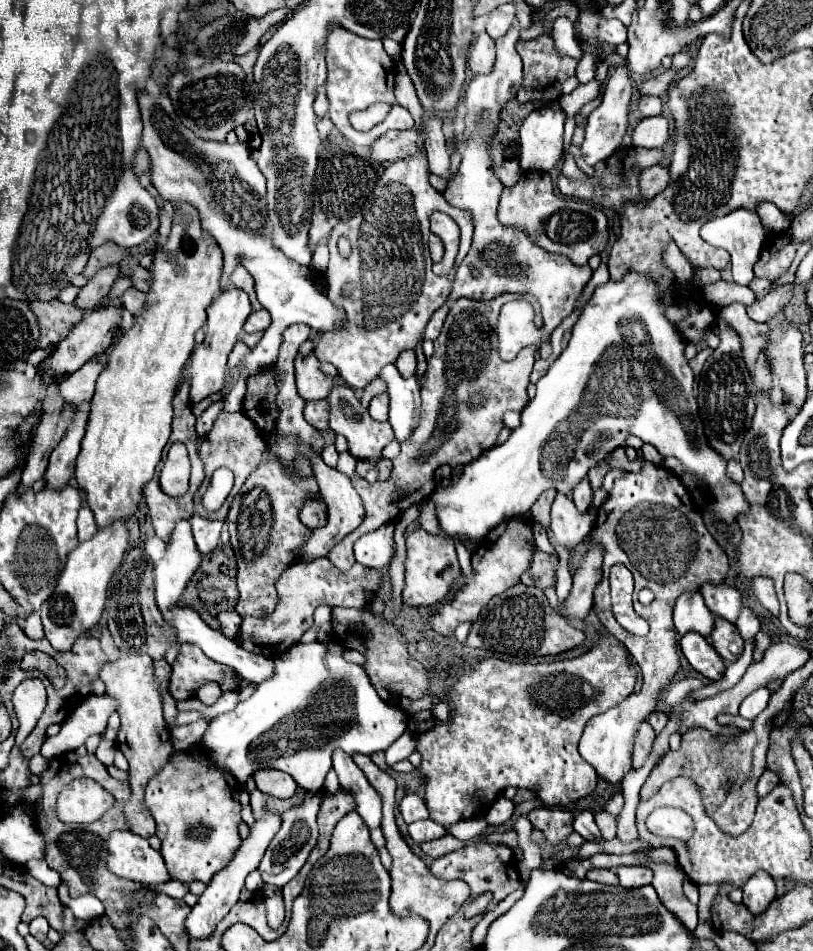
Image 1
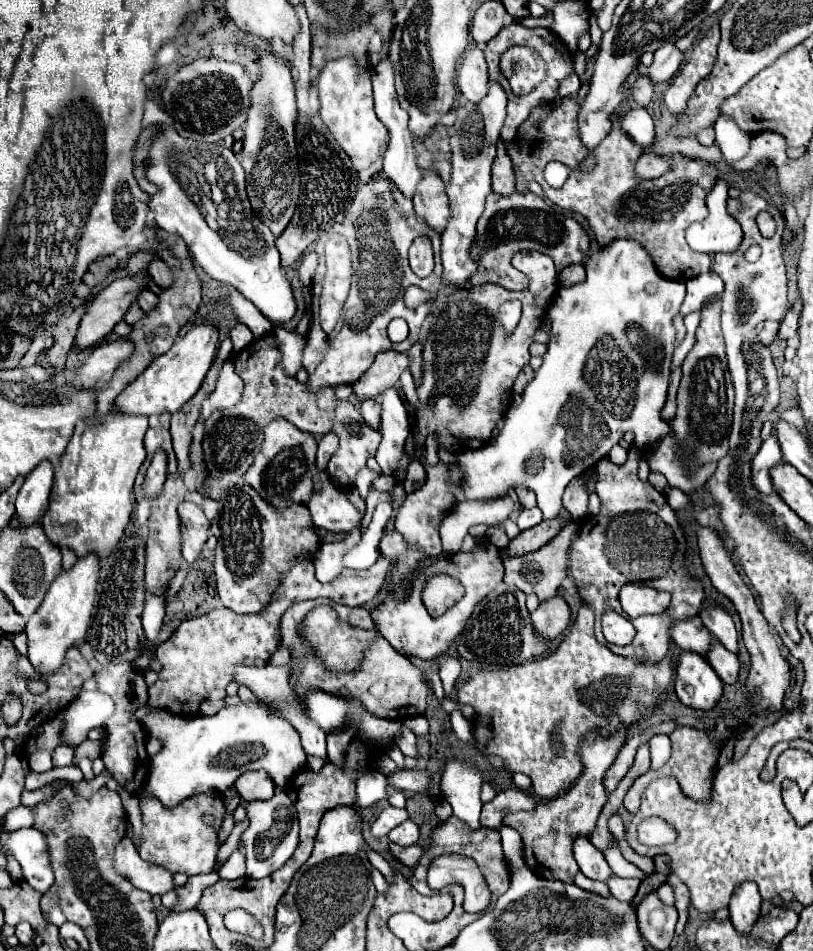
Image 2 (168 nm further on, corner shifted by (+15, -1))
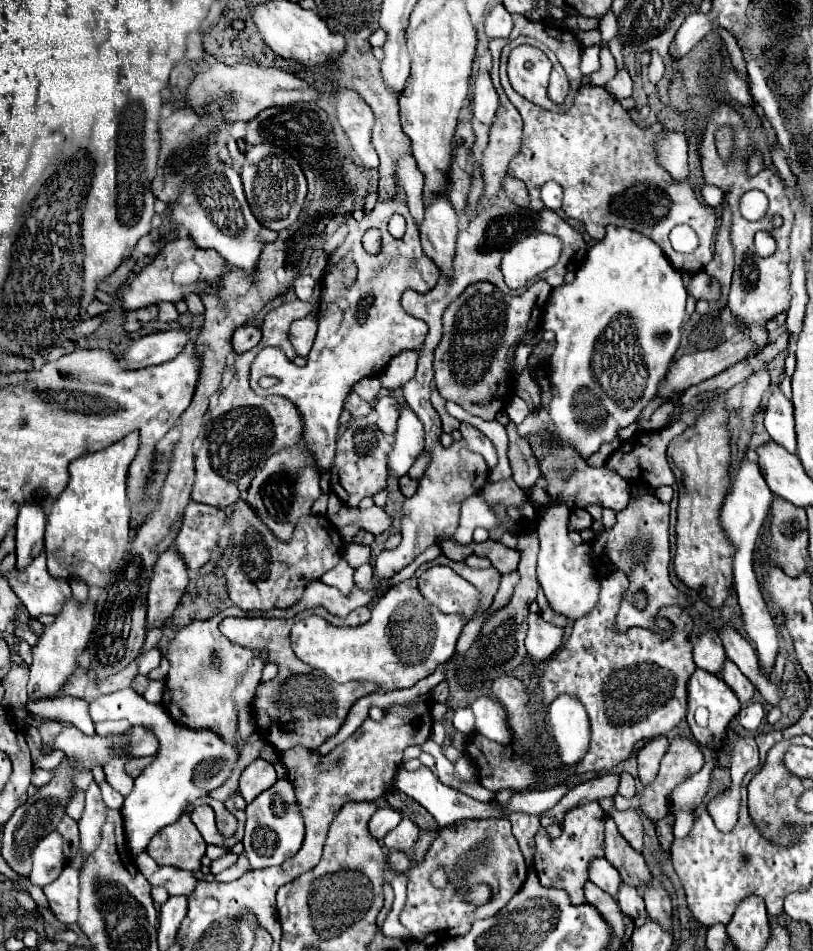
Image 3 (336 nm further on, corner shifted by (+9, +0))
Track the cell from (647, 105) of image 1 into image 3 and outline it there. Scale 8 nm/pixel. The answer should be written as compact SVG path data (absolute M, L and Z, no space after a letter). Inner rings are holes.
M650 50L650 56L652 56L652 60L650 60L650 66L648 66L648 76L650 76L650 82L656 84L664 74L664 60L658 54L658 50Z

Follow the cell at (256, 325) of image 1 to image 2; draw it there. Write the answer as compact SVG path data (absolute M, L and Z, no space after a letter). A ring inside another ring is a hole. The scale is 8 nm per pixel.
M236 323L234 329L230 331L230 339L234 343L234 351L242 351L244 347L248 347L248 343L252 343L254 335L252 335L252 331L246 325Z

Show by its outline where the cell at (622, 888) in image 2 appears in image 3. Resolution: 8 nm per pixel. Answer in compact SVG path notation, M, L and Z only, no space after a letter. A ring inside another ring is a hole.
M620 886L620 892L618 892L616 900L618 900L618 906L620 906L622 914L628 916L634 922L634 928L640 928L640 926L646 924L648 914L646 914L644 900L638 894L638 890L634 890L632 886Z

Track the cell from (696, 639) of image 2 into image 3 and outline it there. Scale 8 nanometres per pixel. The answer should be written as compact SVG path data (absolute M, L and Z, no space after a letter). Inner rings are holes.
M706 630L702 636L698 636L694 644L694 664L700 670L706 670L710 674L720 674L724 666L726 654L724 646L714 630Z

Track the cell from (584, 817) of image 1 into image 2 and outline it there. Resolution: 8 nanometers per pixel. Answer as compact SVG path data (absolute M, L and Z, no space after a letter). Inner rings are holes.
M578 835L574 839L574 857L580 865L580 871L586 877L592 877L596 881L606 881L612 875L612 869L608 867L604 855L600 849L596 849L588 837Z

